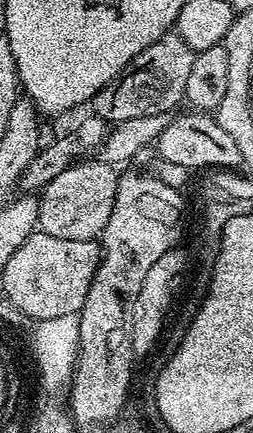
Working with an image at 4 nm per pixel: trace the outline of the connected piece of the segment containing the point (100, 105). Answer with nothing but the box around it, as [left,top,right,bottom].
[89,31,195,123]

